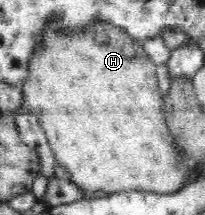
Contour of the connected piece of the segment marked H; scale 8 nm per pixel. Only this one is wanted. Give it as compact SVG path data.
M59 16L50 18L48 24L40 31L40 44L30 55L29 65L26 66L27 75L22 84L22 96L24 106L35 115L40 126L44 129L58 167L63 167L65 175L71 177L71 180L87 193L94 193L99 190L108 194L121 192L169 194L180 192L185 177L177 169L176 149L165 125L164 99L161 95L162 91L157 77L157 65L149 59L142 43L131 37L120 26L111 25L108 22L94 22L93 25L83 26L80 30L69 30L57 21L59 21Z

